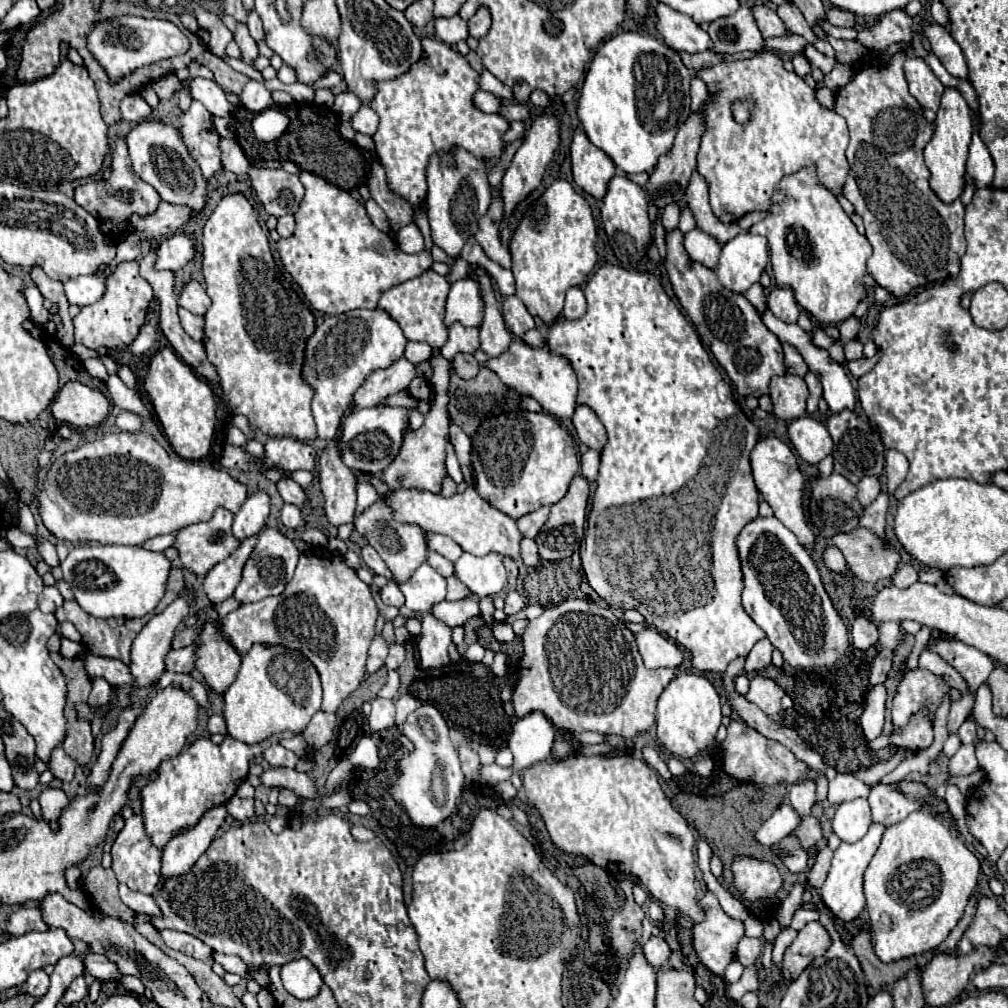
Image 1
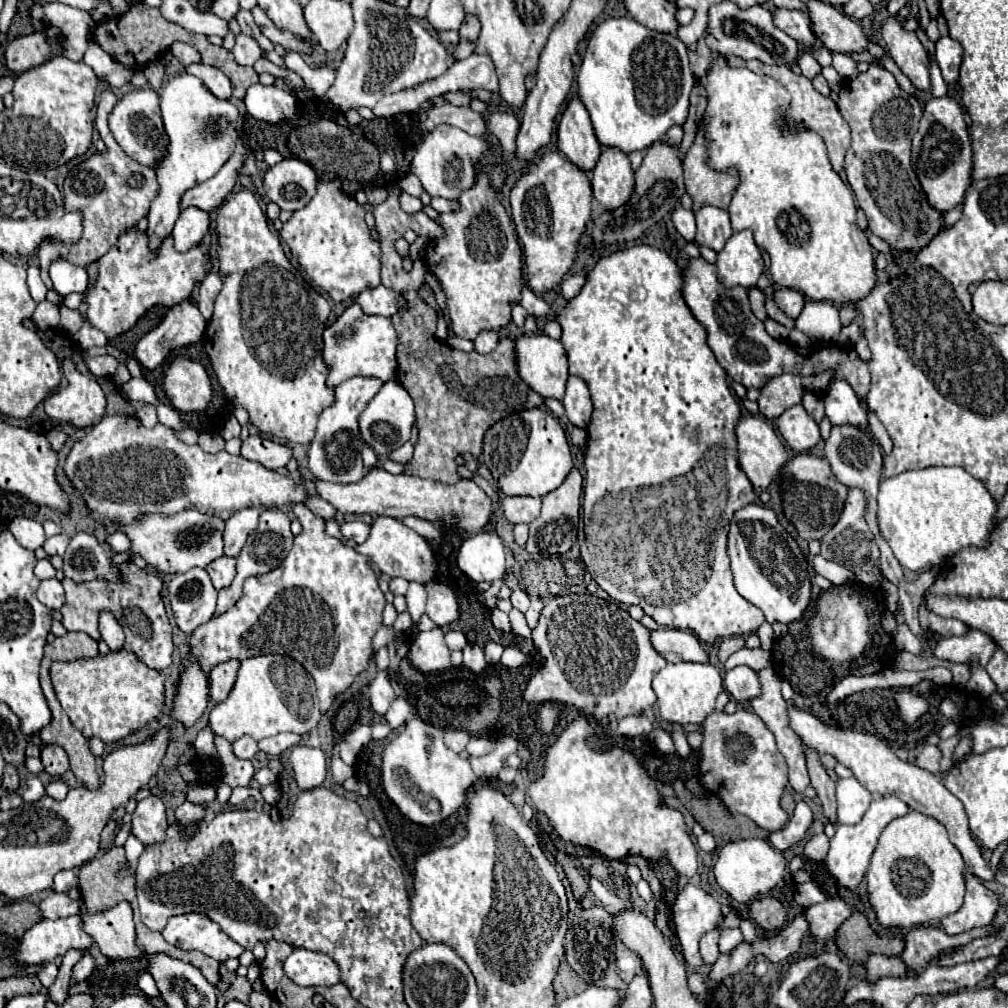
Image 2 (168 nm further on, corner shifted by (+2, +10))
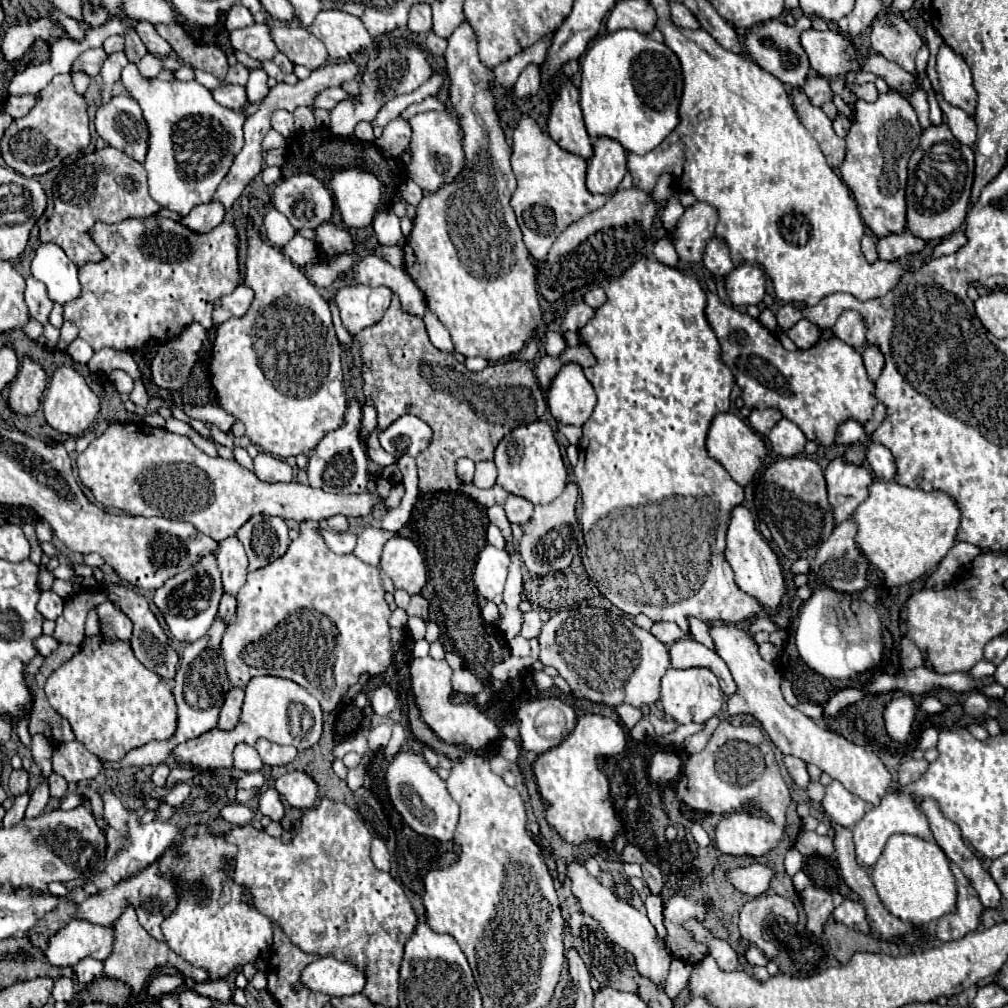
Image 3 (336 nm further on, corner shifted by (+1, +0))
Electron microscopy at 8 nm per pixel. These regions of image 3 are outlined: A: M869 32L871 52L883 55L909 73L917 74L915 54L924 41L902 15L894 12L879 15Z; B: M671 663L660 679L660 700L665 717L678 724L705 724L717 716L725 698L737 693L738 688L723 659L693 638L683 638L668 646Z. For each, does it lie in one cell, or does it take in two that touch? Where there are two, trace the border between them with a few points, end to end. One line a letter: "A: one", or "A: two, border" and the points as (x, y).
A: one
B: two, border (670, 666), (675, 668), (706, 666), (717, 677), (718, 684), (725, 697)

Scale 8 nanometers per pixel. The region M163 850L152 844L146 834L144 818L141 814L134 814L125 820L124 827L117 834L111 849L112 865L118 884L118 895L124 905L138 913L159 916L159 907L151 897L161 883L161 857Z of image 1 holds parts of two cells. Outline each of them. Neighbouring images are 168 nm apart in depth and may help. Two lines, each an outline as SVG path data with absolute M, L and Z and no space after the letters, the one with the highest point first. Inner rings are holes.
M134 814L125 820L124 827L117 834L117 838L111 849L112 865L116 880L123 883L133 891L154 894L161 883L161 857L163 850L152 844L149 835L146 834L144 818L141 814Z
M123 883L118 884L118 895L120 900L124 905L130 907L138 913L145 913L146 915L156 915L159 916L159 907L156 905L156 902L151 897L151 895L145 895L145 893L140 893L133 891L128 888Z

